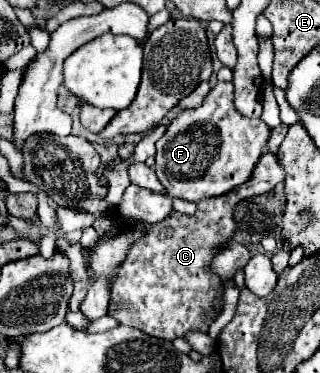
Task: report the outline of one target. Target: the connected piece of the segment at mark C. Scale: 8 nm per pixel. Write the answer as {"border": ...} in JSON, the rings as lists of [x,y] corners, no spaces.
{"border":[[[264,150],[250,180],[244,184],[222,196],[200,200],[196,214],[192,216],[174,212],[164,222],[146,226],[148,236],[130,248],[126,260],[116,270],[108,314],[120,324],[138,328],[160,340],[174,340],[190,330],[204,332],[204,328],[200,328],[200,312],[204,312],[206,304],[212,304],[212,296],[216,296],[216,278],[208,264],[212,256],[216,256],[218,244],[230,240],[236,232],[232,218],[234,206],[242,198],[270,192],[282,180],[284,170],[280,168],[280,162],[270,150]]]}

